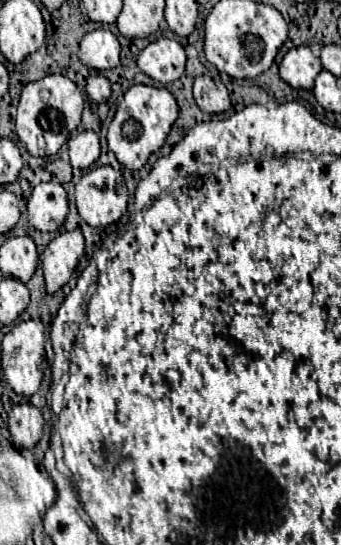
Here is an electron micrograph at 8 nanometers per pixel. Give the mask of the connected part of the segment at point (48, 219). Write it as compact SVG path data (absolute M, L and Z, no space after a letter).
M43 182L33 188L27 202L27 218L41 232L55 232L67 218L67 192L61 184Z

